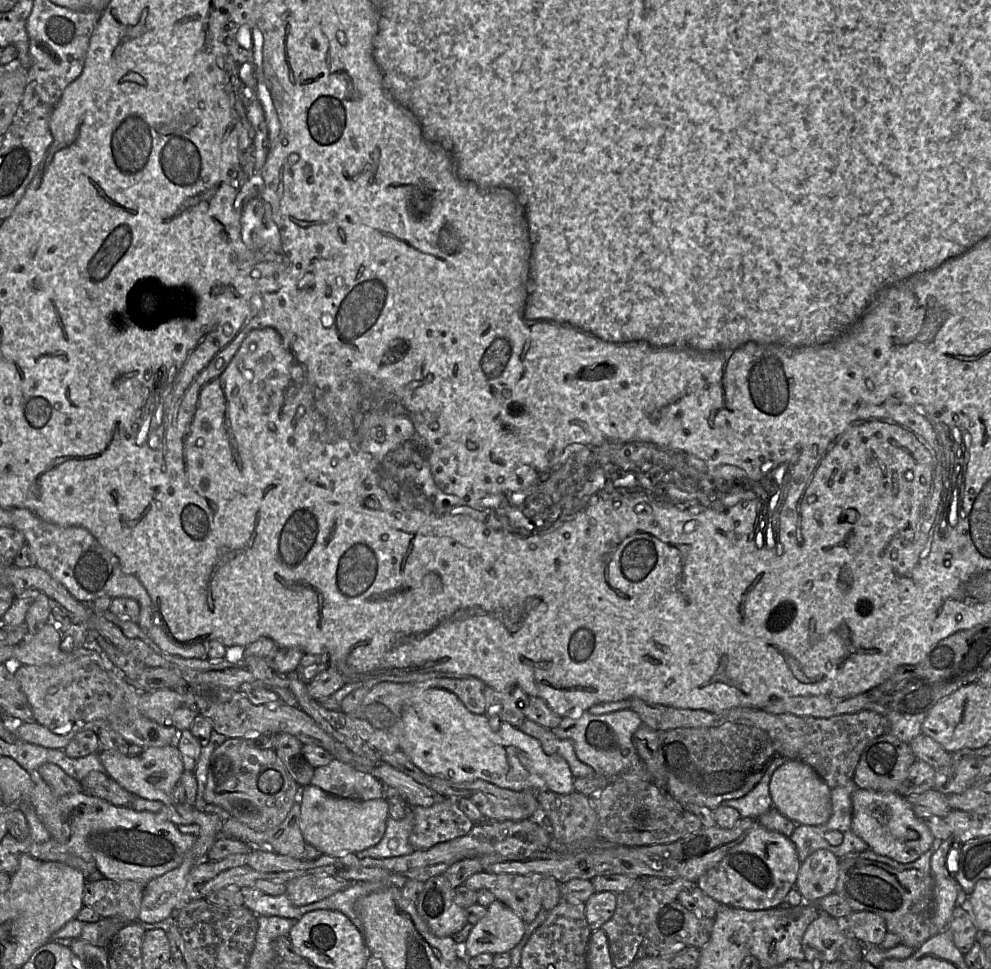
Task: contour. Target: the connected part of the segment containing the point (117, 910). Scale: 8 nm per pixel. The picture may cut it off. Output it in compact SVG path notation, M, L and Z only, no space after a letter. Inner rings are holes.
M103 877L86 882L82 901L101 918L135 922L138 920L145 886L136 881L115 881Z

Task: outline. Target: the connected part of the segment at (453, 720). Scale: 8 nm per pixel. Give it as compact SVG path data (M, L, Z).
M428 689L405 704L402 712L404 724L401 751L423 772L455 783L484 780L501 788L521 792L525 790L552 791L558 794L574 792L574 776L568 763L558 754L546 755L538 740L523 733L507 722L499 730L490 727L486 714L470 712L452 692L444 689Z

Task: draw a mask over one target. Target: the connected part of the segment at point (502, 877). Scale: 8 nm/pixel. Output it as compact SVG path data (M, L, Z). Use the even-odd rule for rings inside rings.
M479 872L470 876L466 880L465 886L476 892L481 889L491 891L497 900L512 909L525 922L525 924L529 924L537 917L543 908L539 895L539 884L543 877L544 876L540 874L521 875Z

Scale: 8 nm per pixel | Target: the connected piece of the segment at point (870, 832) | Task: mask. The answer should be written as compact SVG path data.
M858 788L852 795L852 830L874 853L887 856L900 863L914 862L937 843L927 826L916 816L911 804L897 792Z

